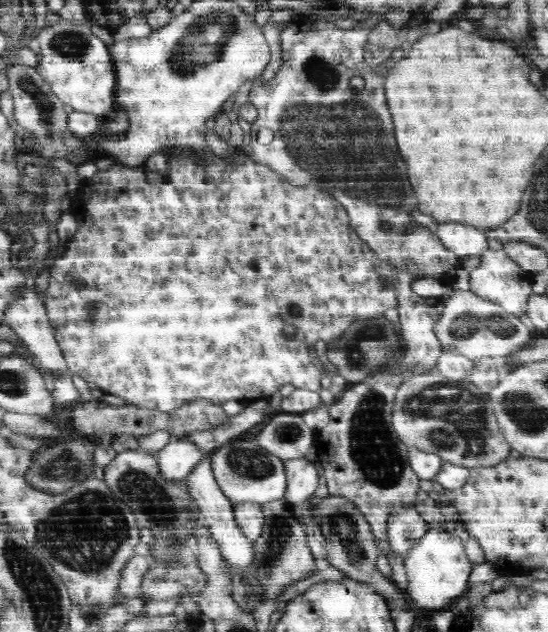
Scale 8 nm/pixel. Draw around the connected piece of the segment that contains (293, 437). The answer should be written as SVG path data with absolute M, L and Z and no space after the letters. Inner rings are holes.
M275 413L273 419L268 419L268 423L257 436L259 446L267 452L273 453L273 456L281 460L293 460L303 458L309 448L317 443L315 432L307 426L307 423L299 415L287 415L287 413Z

